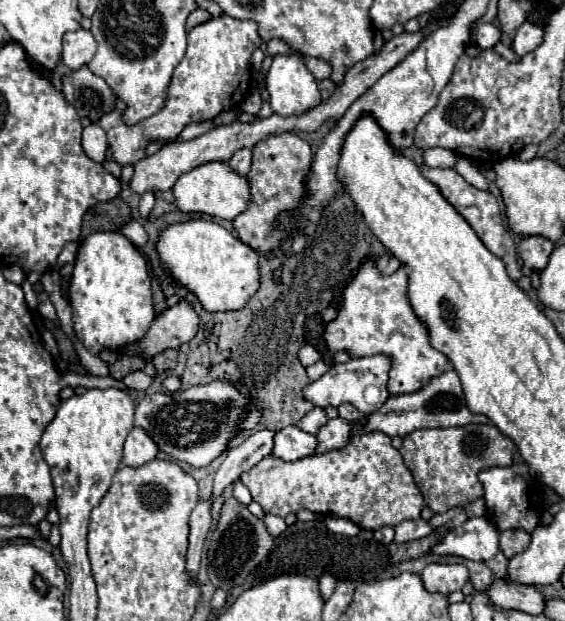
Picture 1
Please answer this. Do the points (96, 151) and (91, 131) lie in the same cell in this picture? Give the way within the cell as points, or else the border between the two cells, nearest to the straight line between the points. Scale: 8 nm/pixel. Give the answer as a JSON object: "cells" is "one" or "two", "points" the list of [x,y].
{"cells":"one","points":[[90,141]]}

